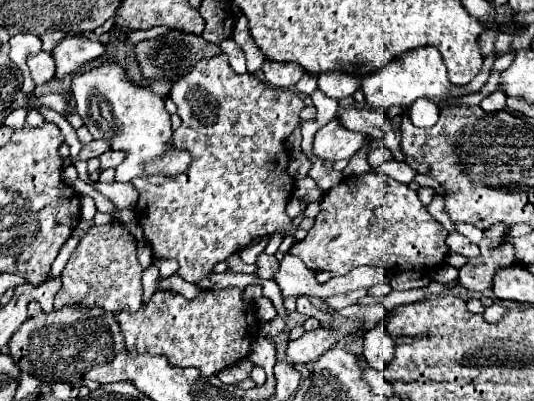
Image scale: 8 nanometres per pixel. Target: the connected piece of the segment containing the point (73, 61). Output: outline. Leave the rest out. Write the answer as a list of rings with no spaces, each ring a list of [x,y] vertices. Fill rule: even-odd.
[[[66,37],[52,51],[52,57],[56,63],[56,79],[74,75],[82,65],[102,57],[104,53],[106,53],[106,47],[98,41],[84,39],[84,37]]]

